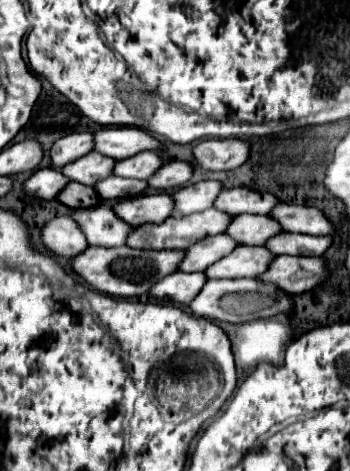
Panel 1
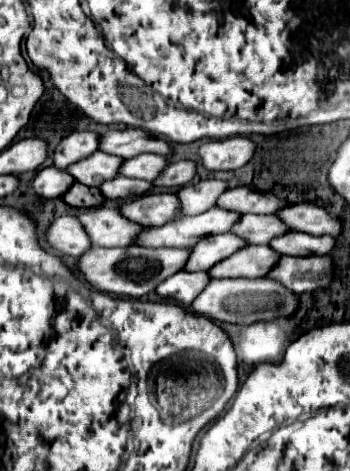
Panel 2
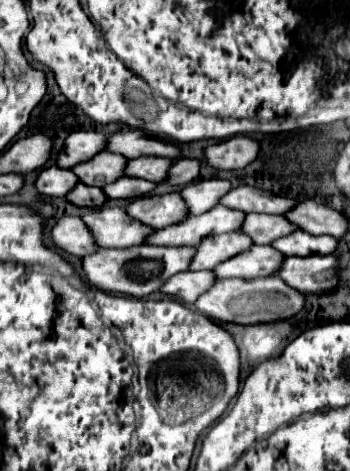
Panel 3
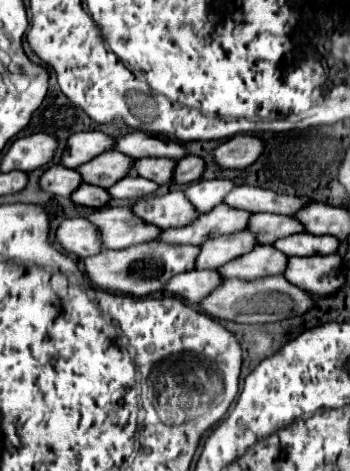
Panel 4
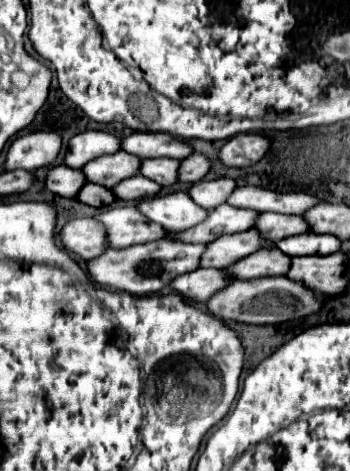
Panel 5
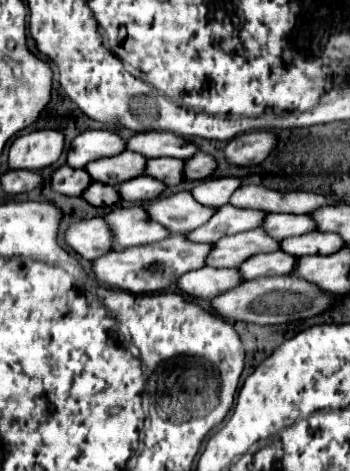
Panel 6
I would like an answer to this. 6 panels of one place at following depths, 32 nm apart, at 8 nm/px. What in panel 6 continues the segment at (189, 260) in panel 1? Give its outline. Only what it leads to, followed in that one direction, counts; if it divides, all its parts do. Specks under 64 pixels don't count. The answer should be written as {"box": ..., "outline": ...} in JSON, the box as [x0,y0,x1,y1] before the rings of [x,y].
{"box":[206,228,278,268],"outline":[[[258,228],[240,232],[236,236],[224,236],[222,240],[212,244],[210,254],[206,256],[206,266],[214,268],[234,268],[244,262],[248,256],[256,252],[274,252],[278,250],[278,242],[270,236],[264,236]]]}

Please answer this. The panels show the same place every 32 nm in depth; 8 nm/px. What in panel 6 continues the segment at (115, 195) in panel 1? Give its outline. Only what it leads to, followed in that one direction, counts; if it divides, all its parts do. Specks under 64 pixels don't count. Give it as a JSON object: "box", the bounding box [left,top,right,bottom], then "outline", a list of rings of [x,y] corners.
{"box":[118,176,164,202],"outline":[[[136,176],[132,180],[126,180],[118,184],[118,194],[124,202],[144,202],[144,200],[154,200],[164,192],[164,184],[158,180],[152,180],[148,176]]]}

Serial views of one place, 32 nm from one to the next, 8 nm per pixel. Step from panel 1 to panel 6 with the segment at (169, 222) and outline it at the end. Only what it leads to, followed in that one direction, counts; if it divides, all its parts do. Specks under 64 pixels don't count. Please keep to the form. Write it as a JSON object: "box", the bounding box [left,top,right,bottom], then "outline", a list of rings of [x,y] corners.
{"box":[184,204,264,244],"outline":[[[224,204],[224,206],[216,208],[216,212],[212,214],[212,218],[206,224],[186,232],[184,236],[190,242],[212,244],[212,242],[220,240],[222,236],[258,228],[262,218],[264,218],[264,212],[260,212],[260,210],[242,210],[242,208],[234,208],[232,204]]]}

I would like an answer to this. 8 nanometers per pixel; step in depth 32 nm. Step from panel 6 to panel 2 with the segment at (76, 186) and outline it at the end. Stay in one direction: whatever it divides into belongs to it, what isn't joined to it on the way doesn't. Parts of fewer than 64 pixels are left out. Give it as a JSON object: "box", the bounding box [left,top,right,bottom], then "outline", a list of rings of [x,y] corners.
{"box":[30,166,74,198],"outline":[[[50,166],[50,168],[40,170],[40,172],[32,178],[30,188],[32,188],[38,196],[42,196],[42,198],[58,198],[58,196],[62,196],[62,194],[68,190],[68,186],[70,186],[72,182],[74,182],[74,180],[72,180],[64,170],[56,170],[54,166]]]}

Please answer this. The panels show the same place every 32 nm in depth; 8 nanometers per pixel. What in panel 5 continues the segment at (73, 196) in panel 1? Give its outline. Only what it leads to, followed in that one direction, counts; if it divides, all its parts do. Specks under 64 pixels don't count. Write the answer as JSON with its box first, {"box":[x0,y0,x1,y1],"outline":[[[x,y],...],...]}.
{"box":[74,184,114,208],"outline":[[[84,184],[84,188],[80,188],[80,192],[74,196],[78,202],[94,206],[94,208],[102,208],[114,202],[114,196],[108,188],[104,186],[96,186],[96,184]]]}

